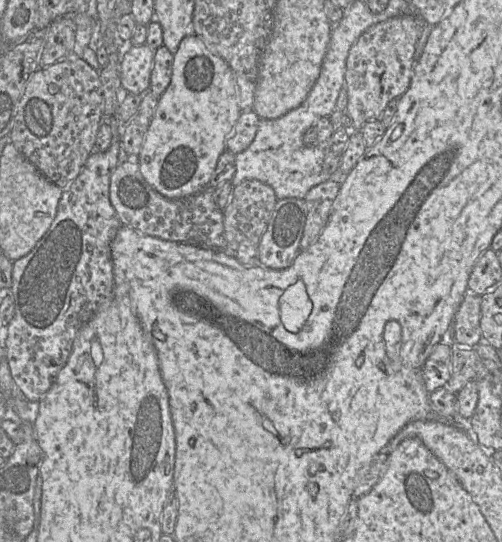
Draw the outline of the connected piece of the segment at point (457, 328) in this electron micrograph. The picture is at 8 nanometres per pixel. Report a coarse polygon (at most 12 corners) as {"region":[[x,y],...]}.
{"region":[[467,292],[454,317],[453,341],[472,348],[483,340],[481,295]]}

